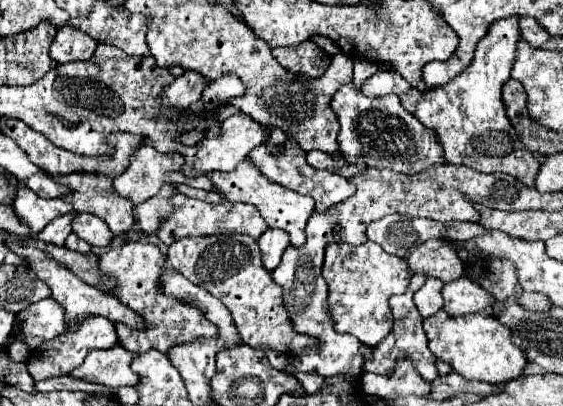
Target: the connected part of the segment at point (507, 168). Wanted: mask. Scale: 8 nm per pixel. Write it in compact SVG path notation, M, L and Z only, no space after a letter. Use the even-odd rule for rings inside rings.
M507 17L495 21L489 27L487 35L477 43L471 65L463 73L459 73L459 77L451 79L447 85L427 93L419 93L397 71L379 69L375 75L363 81L361 91L367 97L395 93L401 99L403 107L435 133L435 137L443 145L445 163L467 165L481 173L501 171L533 187L535 175L539 171L539 161L531 155L527 147L523 147L519 135L515 135L515 129L507 121L505 107L501 101L501 87L509 79L517 43L519 43L517 17Z

